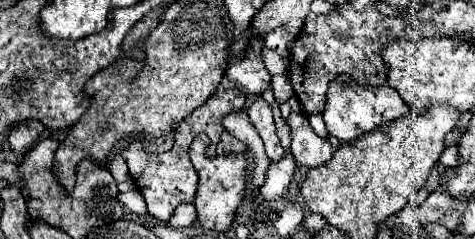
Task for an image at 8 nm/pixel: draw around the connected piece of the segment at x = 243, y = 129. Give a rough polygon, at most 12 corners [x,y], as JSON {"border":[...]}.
{"border":[[247,109],[225,115],[221,123],[243,141],[253,159],[251,183],[261,187],[269,165],[263,139]]}

